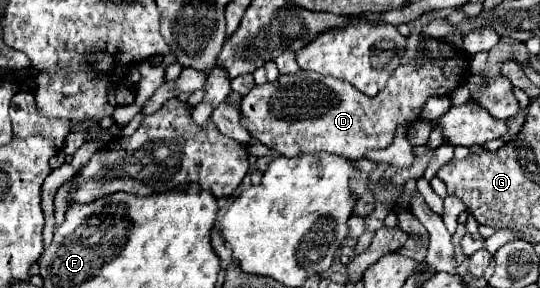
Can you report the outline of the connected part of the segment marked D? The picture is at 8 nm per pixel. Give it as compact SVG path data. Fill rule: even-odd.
M424 39L424 43L426 51L420 51L408 65L396 67L386 87L372 99L346 81L300 71L296 75L280 75L274 83L256 85L240 101L240 123L254 139L284 157L326 151L362 159L370 149L386 149L400 123L412 125L418 121L428 97L452 95L452 91L464 85L464 55L460 51L446 55L444 49L448 45L442 45L438 39ZM418 63L420 67L416 67Z

